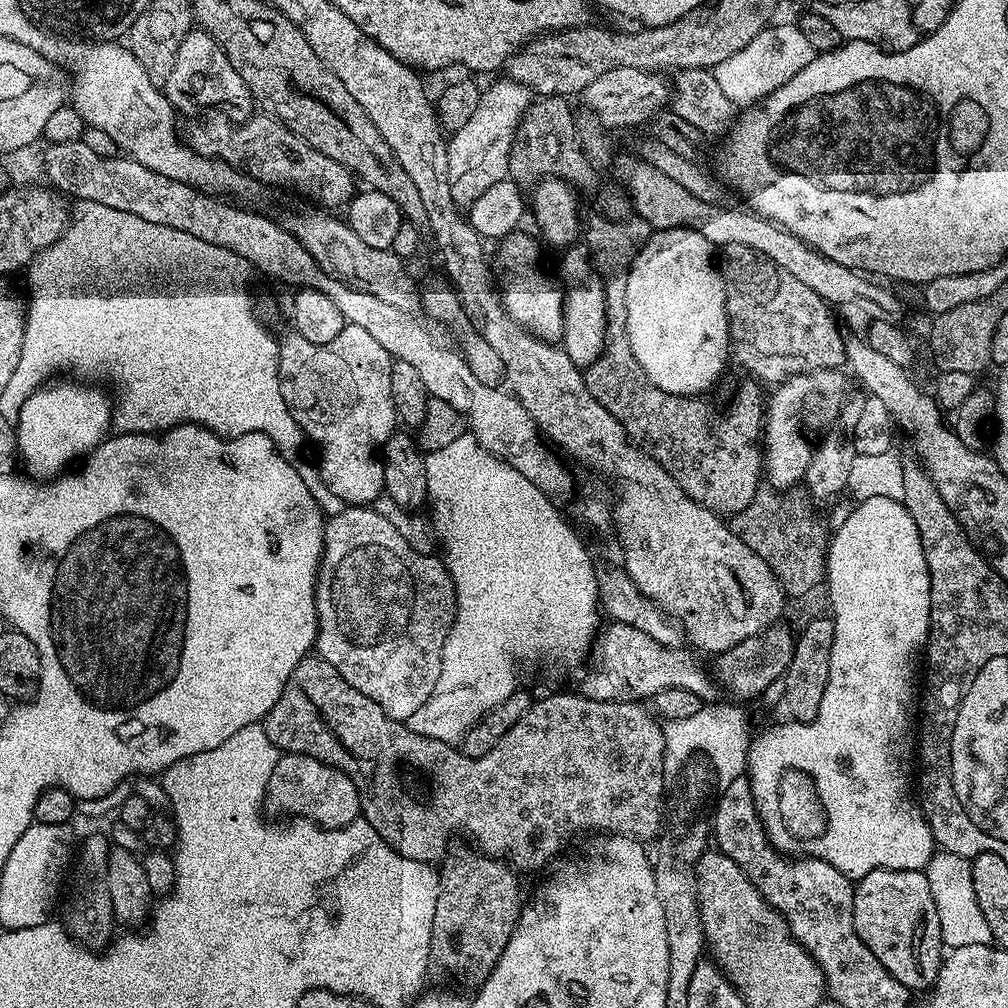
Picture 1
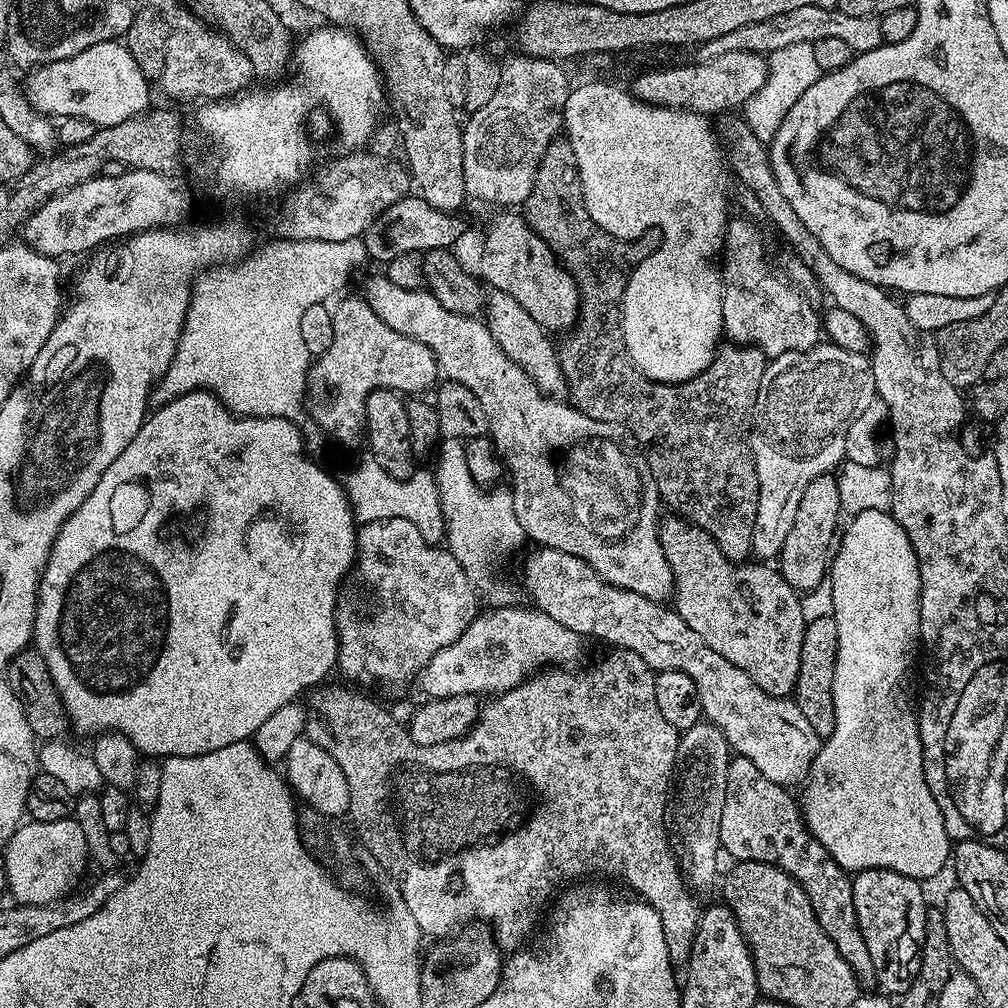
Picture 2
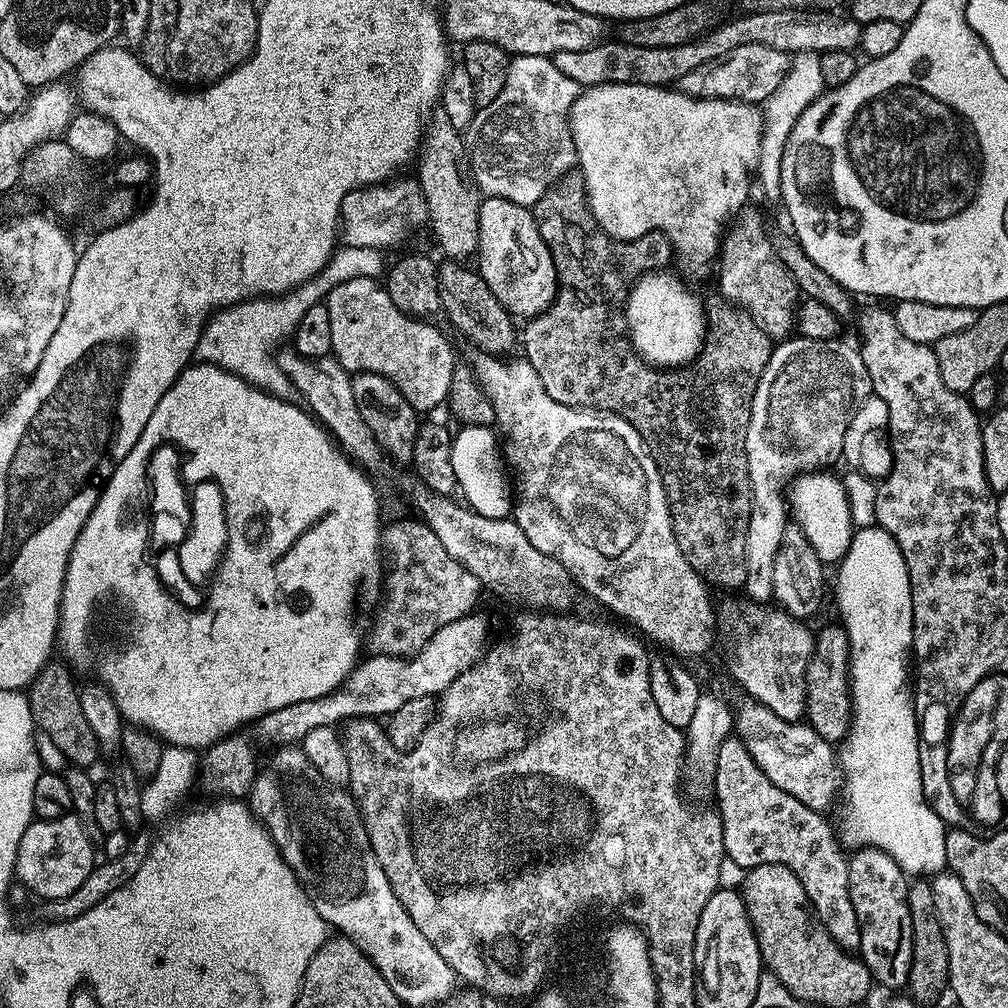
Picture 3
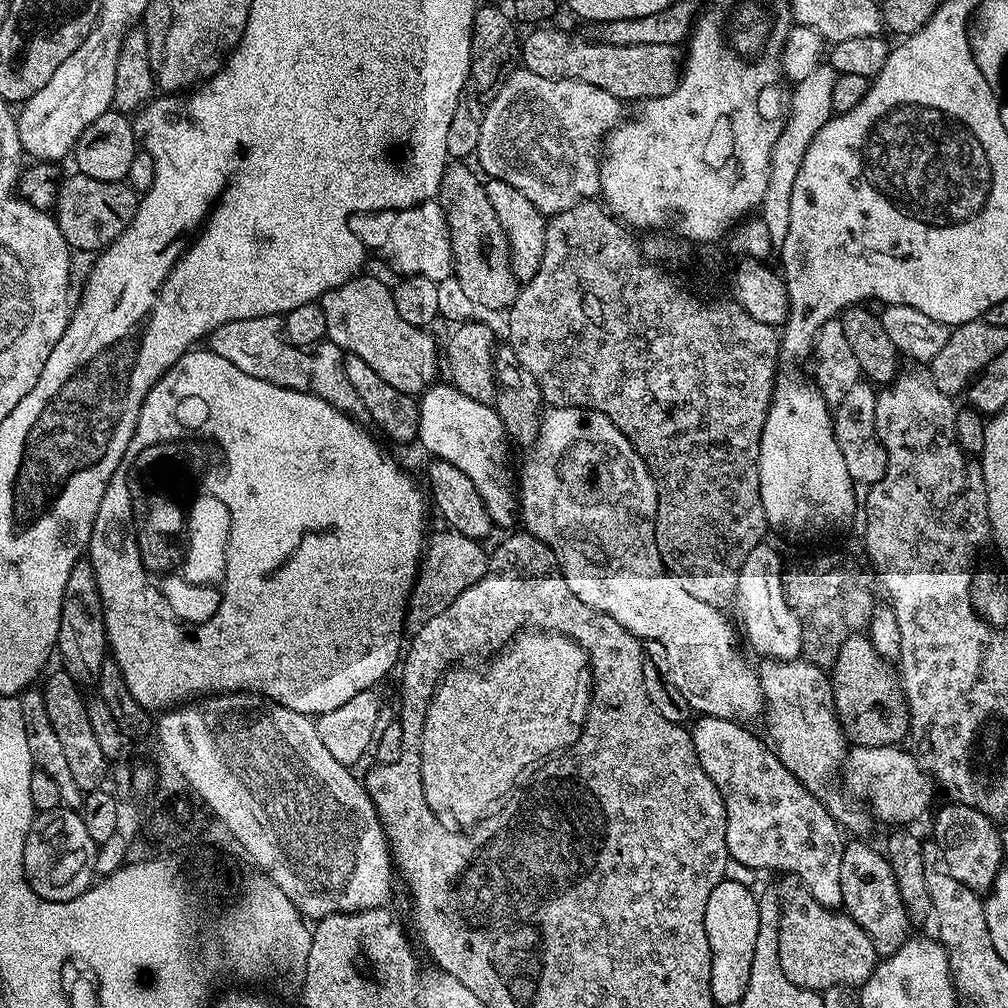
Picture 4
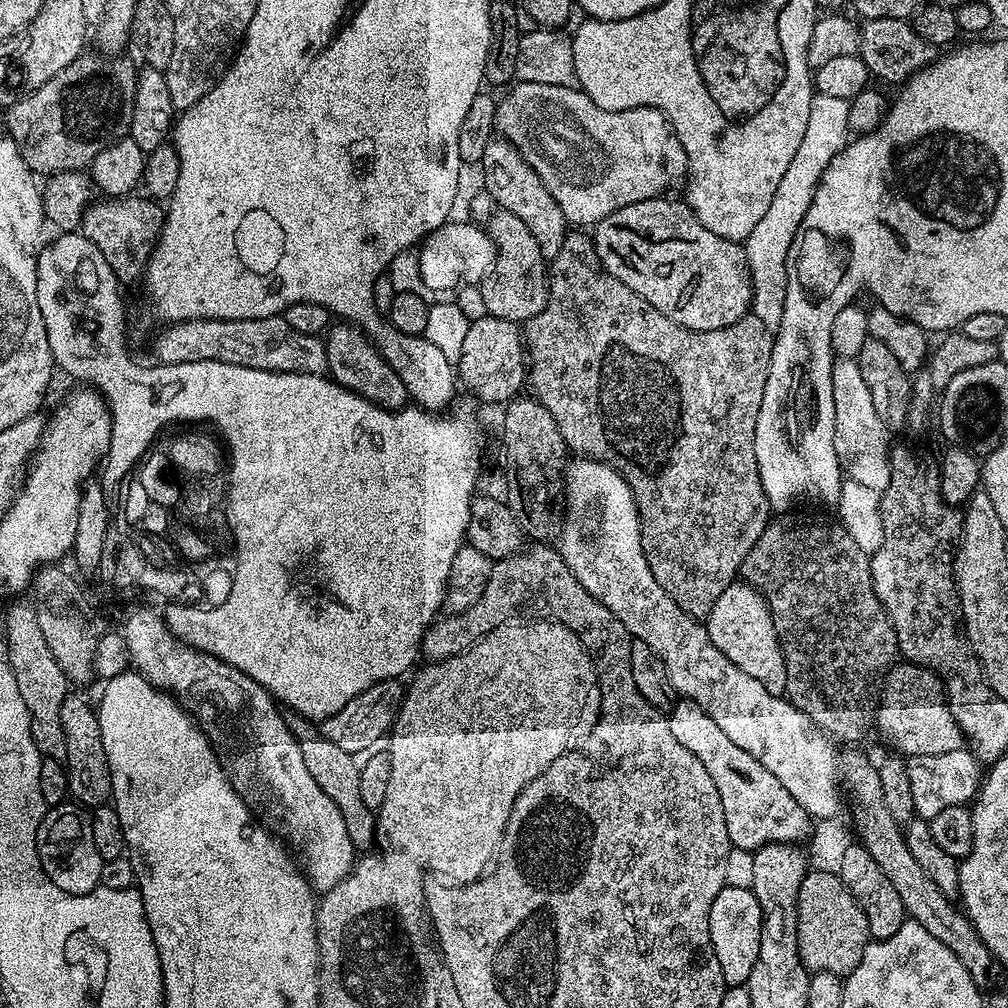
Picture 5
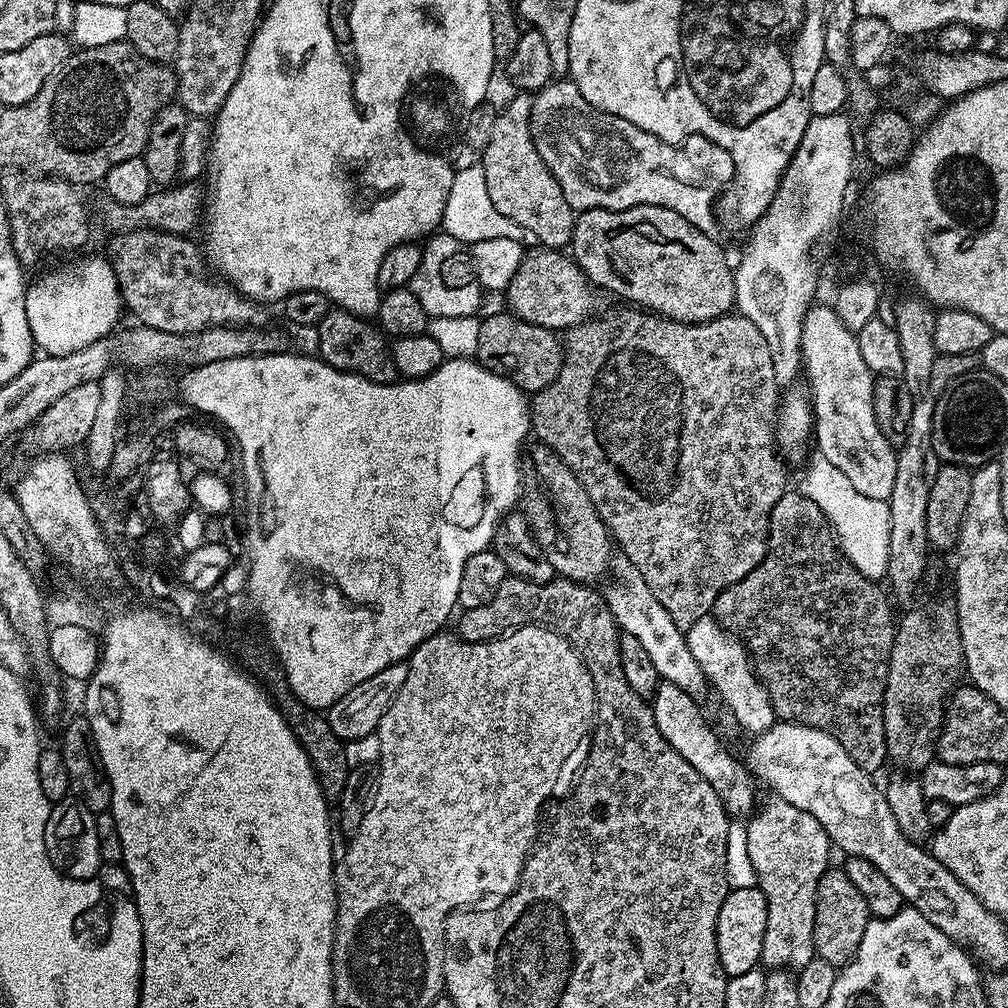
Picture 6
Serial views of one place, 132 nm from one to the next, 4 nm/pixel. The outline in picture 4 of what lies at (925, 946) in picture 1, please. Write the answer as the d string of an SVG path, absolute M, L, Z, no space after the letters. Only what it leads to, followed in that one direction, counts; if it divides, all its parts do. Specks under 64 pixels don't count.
M852 838L844 845L844 853L842 854L842 908L852 917L854 922L858 922L858 926L862 926L862 930L866 930L870 942L874 942L877 957L893 956L910 938L908 911L906 906L902 906L902 894L898 894L898 882L894 882L894 870L890 870L887 855L881 849L879 852L878 849L871 848L870 845L864 843L868 842L860 838Z

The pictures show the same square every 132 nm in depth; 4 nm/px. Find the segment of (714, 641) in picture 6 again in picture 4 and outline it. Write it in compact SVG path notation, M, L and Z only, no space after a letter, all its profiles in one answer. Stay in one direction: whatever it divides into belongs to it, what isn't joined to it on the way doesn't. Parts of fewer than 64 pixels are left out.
M762 542L754 546L754 550L750 550L738 578L734 608L740 611L740 620L744 623L744 636L748 639L749 646L754 651L761 652L761 657L795 660L801 655L804 639L800 619L786 595L780 556L768 542Z

